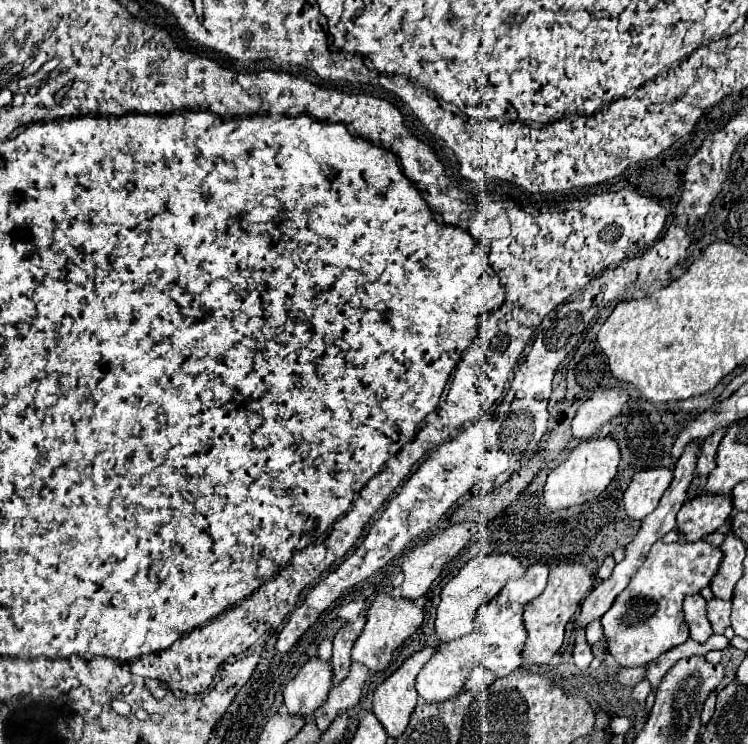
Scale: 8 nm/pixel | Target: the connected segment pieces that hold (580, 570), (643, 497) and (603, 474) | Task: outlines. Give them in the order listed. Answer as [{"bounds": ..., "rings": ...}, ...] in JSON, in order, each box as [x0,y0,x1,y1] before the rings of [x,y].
[{"bounds":[521,564,593,664],"rings":[[[559,564],[551,570],[545,592],[541,596],[537,596],[537,600],[533,600],[533,604],[529,604],[529,608],[525,608],[525,612],[523,612],[523,622],[527,628],[527,642],[521,652],[523,662],[545,664],[551,660],[551,656],[563,644],[563,632],[565,632],[567,622],[581,608],[581,602],[587,596],[587,592],[591,590],[591,586],[593,586],[591,574],[587,572],[587,568],[583,564],[567,564],[567,566]]]},{"bounds":[623,468,673,520],"rings":[[[667,468],[637,472],[623,494],[627,516],[631,520],[643,520],[647,514],[651,514],[657,508],[663,492],[669,488],[671,480],[673,472]]]},{"bounds":[543,436,619,512],"rings":[[[611,436],[579,442],[575,450],[569,454],[569,458],[561,462],[547,476],[545,494],[543,494],[545,506],[555,512],[555,510],[565,510],[597,498],[617,476],[617,466],[619,466],[619,446]]]}]

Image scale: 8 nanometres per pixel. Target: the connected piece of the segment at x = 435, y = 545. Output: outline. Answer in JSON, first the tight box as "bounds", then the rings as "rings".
{"bounds":[401,522,475,600],"rings":[[[461,522],[461,524],[455,524],[451,528],[447,528],[445,532],[433,536],[427,544],[415,548],[409,552],[409,556],[405,558],[403,562],[403,574],[405,574],[405,580],[401,584],[401,596],[405,600],[419,600],[421,596],[425,596],[433,584],[433,580],[441,574],[443,566],[469,542],[469,538],[473,536],[475,532],[475,524],[473,522]]]}

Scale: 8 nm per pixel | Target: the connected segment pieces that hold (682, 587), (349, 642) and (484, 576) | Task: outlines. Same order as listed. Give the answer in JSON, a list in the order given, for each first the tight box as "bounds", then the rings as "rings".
[{"bounds":[601,540,723,666],"rings":[[[657,540],[651,546],[645,564],[601,618],[607,650],[617,660],[617,664],[637,666],[653,662],[667,650],[687,642],[689,626],[683,614],[683,600],[685,596],[701,592],[705,586],[709,586],[721,562],[723,550],[719,546],[707,544],[705,540],[679,540],[673,544]]]},{"bounds":[331,614,365,686],"rings":[[[361,614],[355,622],[345,624],[333,638],[333,658],[331,658],[331,666],[333,666],[333,686],[341,684],[341,680],[345,680],[345,676],[349,674],[349,666],[351,666],[351,648],[355,644],[355,640],[359,638],[361,630],[365,626],[365,616]]]},{"bounds":[435,554,525,642],"rings":[[[485,554],[469,560],[459,570],[459,574],[445,584],[441,592],[441,604],[437,608],[437,620],[435,620],[435,630],[439,640],[451,642],[455,638],[461,638],[473,632],[473,620],[479,606],[485,602],[491,602],[499,594],[499,590],[507,584],[509,578],[519,578],[523,576],[523,572],[525,568],[519,564],[519,560],[509,554]]]}]

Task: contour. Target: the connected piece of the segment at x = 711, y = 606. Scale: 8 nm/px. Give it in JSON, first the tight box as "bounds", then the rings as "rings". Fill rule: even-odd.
{"bounds":[707,600,731,634],"rings":[[[709,600],[707,602],[707,616],[709,616],[709,622],[715,630],[715,634],[723,634],[725,628],[729,628],[729,614],[731,614],[731,602],[725,602],[725,600]]]}

